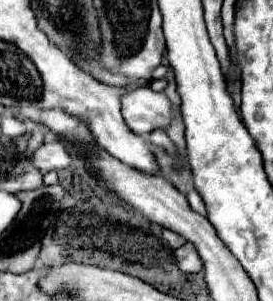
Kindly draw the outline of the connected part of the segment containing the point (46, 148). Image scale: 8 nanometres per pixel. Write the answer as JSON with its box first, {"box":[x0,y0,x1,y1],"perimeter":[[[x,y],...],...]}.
{"box":[32,141,74,173],"perimeter":[[[48,141],[48,143],[42,143],[34,155],[32,155],[32,163],[34,167],[38,167],[42,173],[48,173],[52,169],[62,169],[62,167],[68,167],[74,159],[70,157],[70,153],[66,153],[66,149],[56,141]]]}

